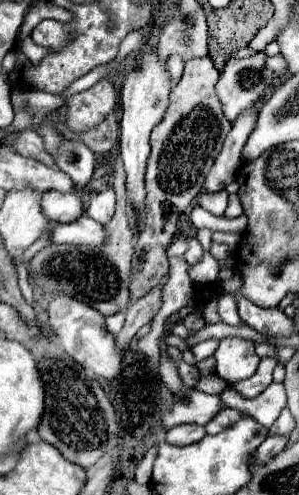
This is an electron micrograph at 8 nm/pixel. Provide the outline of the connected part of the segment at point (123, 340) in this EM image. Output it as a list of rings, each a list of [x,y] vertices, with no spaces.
[[[155,287],[151,293],[147,293],[145,297],[141,297],[139,301],[135,301],[133,305],[129,305],[127,309],[127,319],[123,329],[115,335],[117,341],[117,349],[125,351],[129,347],[129,341],[137,335],[137,331],[149,323],[153,319],[153,315],[159,311],[161,307],[161,289]]]

